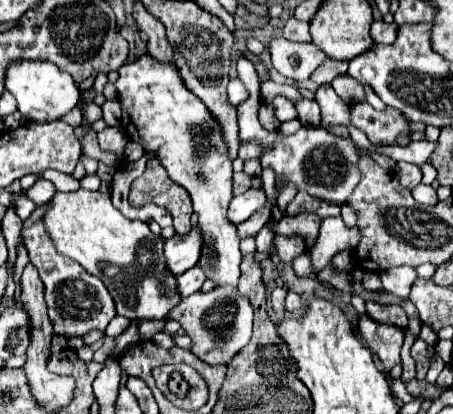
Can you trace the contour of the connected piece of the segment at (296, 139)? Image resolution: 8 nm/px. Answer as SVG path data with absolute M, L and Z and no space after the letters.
M240 56L238 62L238 78L244 82L244 86L250 90L250 98L238 106L238 126L240 126L240 142L250 142L250 140L260 140L268 150L260 156L262 166L270 166L276 172L276 182L286 184L296 184L298 190L306 190L308 194L322 198L332 204L346 204L348 196L352 194L354 186L360 180L360 170L358 170L358 148L354 146L352 140L340 138L336 134L330 134L322 128L300 128L292 136L280 136L278 132L268 132L262 128L258 120L258 74L254 70L254 64L246 58Z

